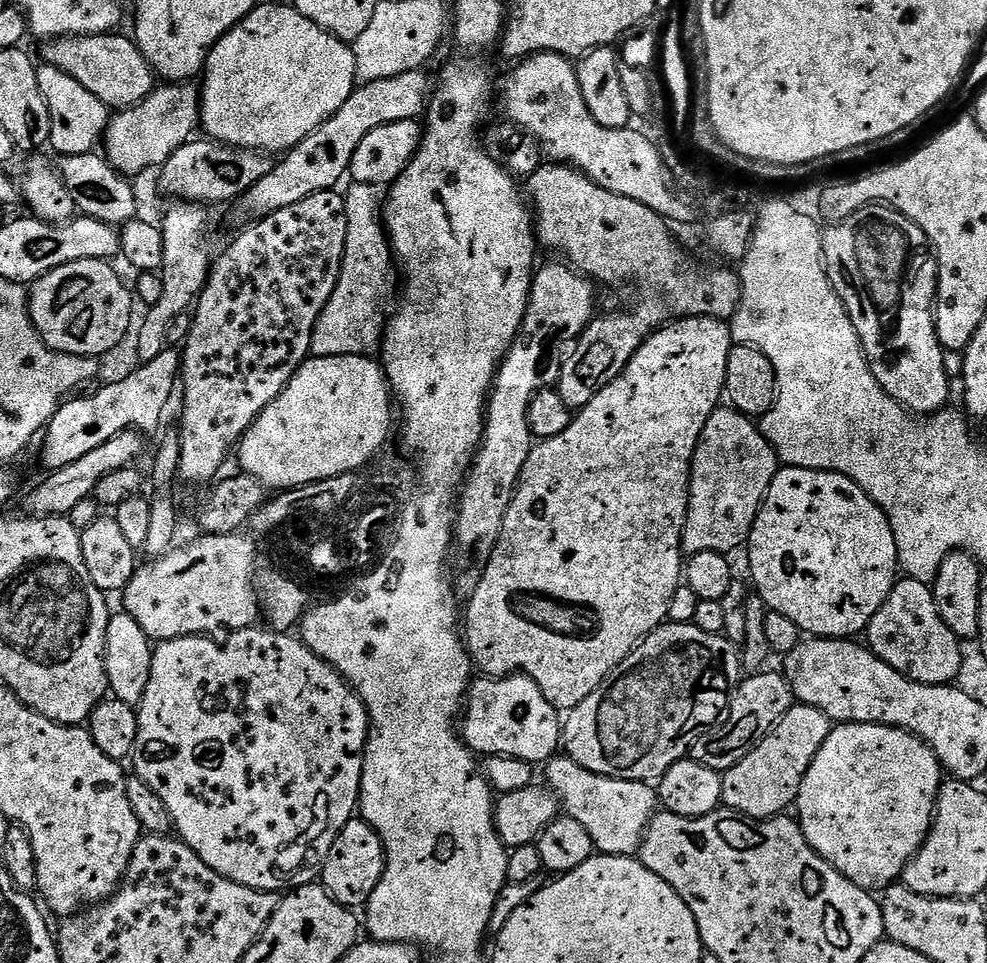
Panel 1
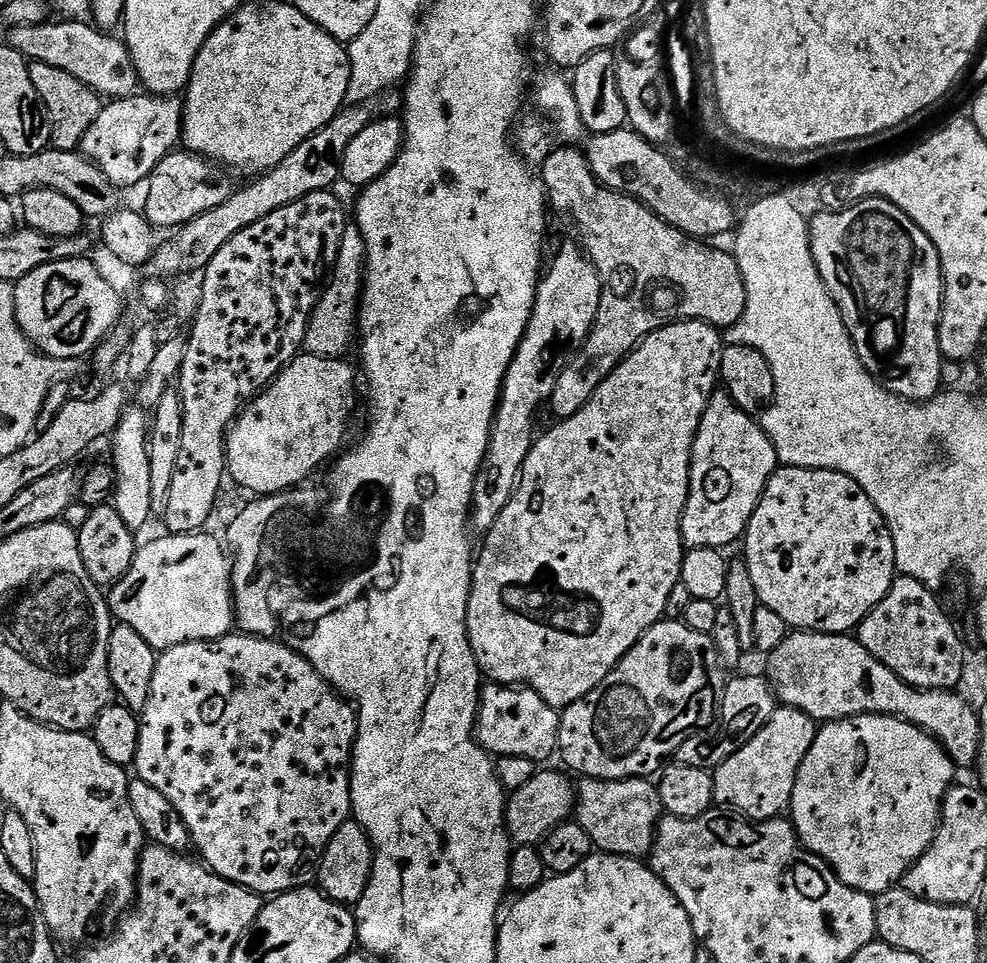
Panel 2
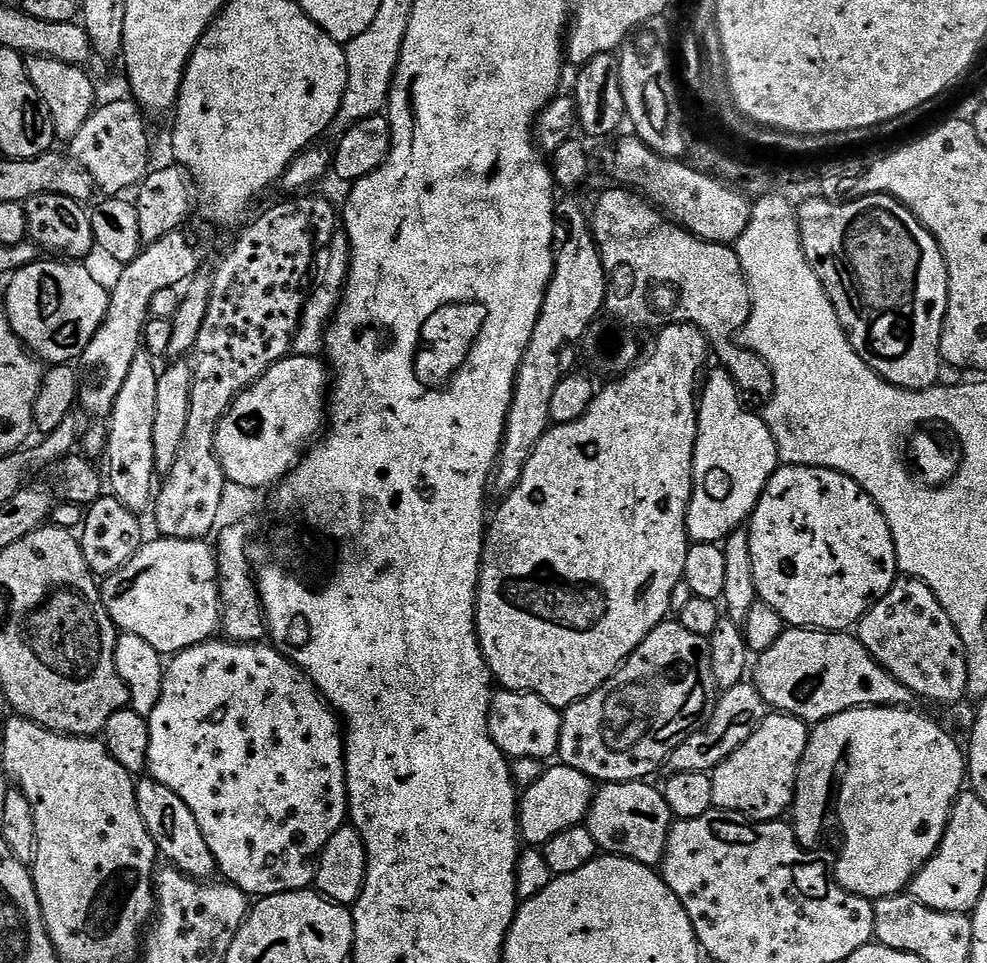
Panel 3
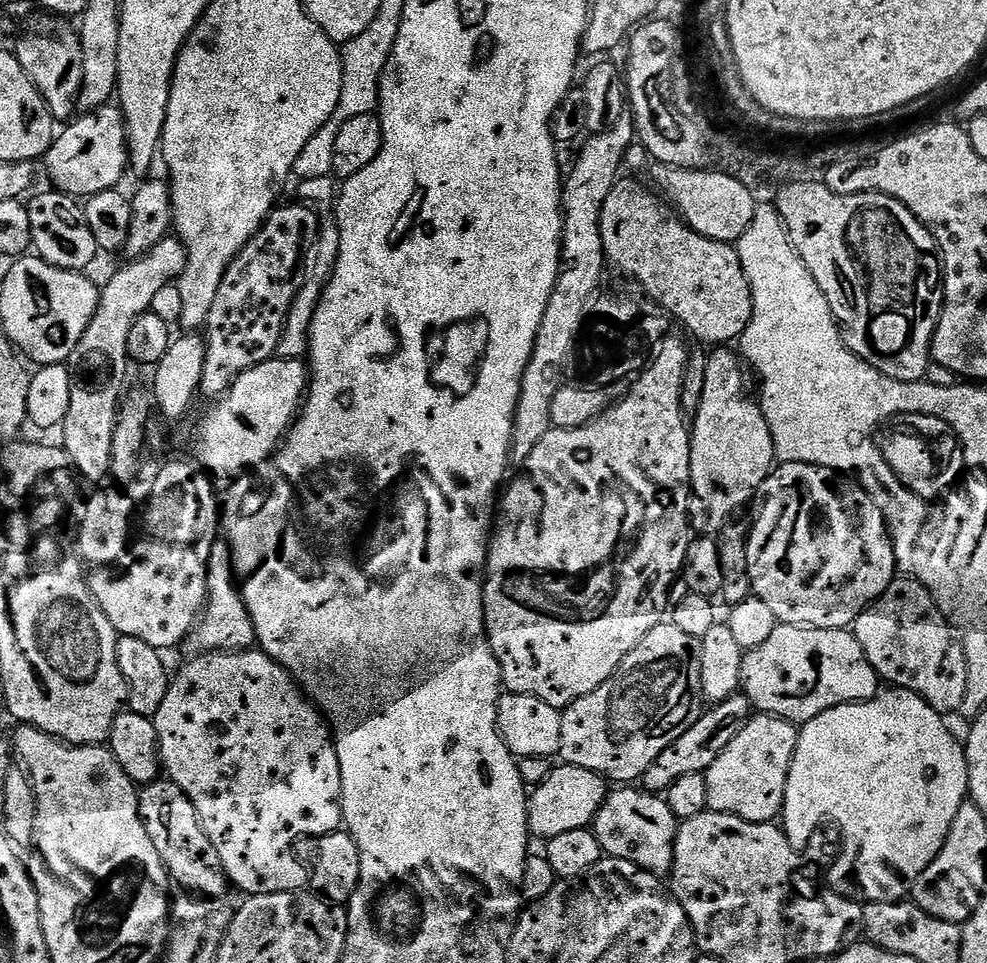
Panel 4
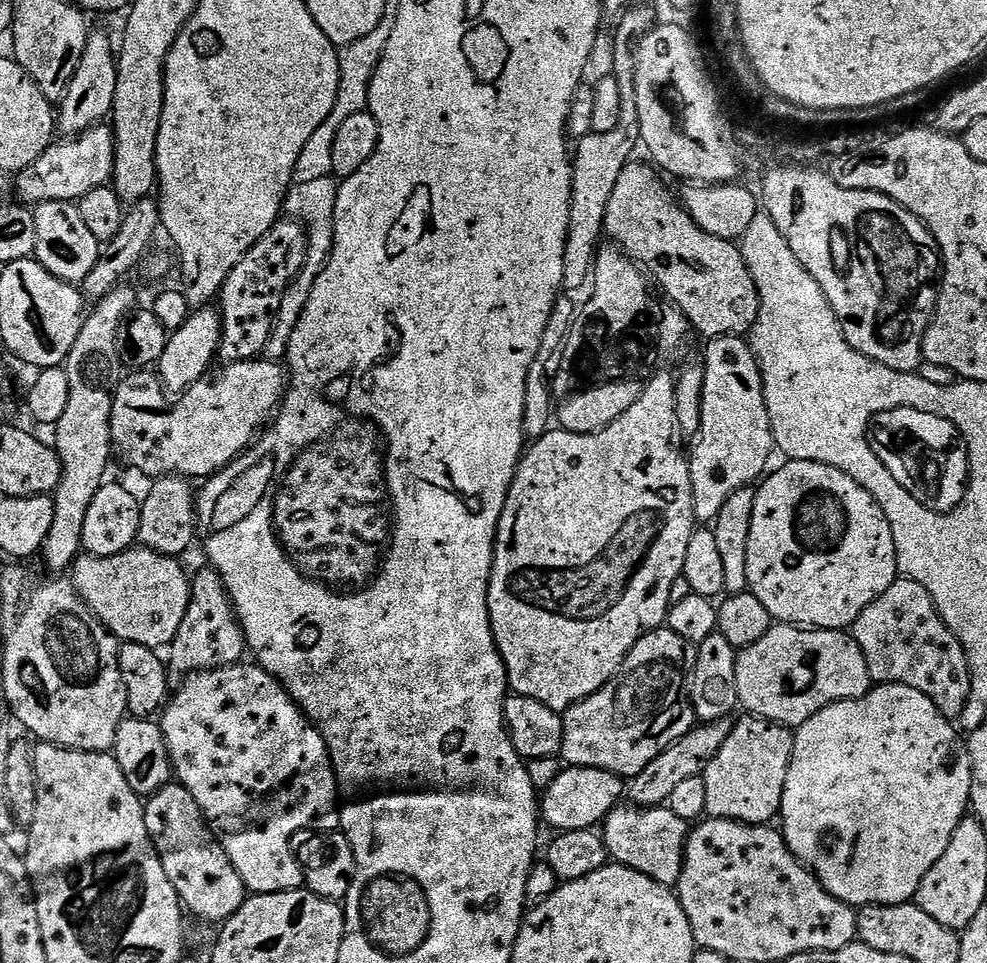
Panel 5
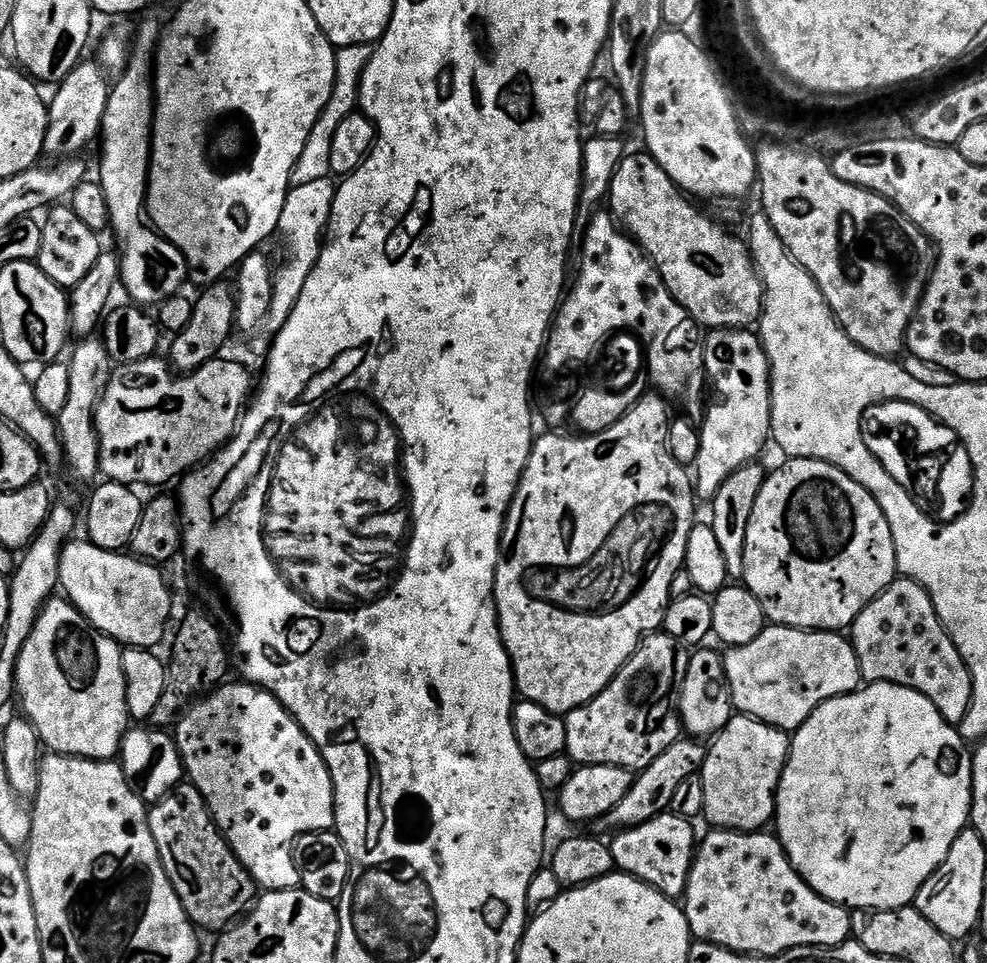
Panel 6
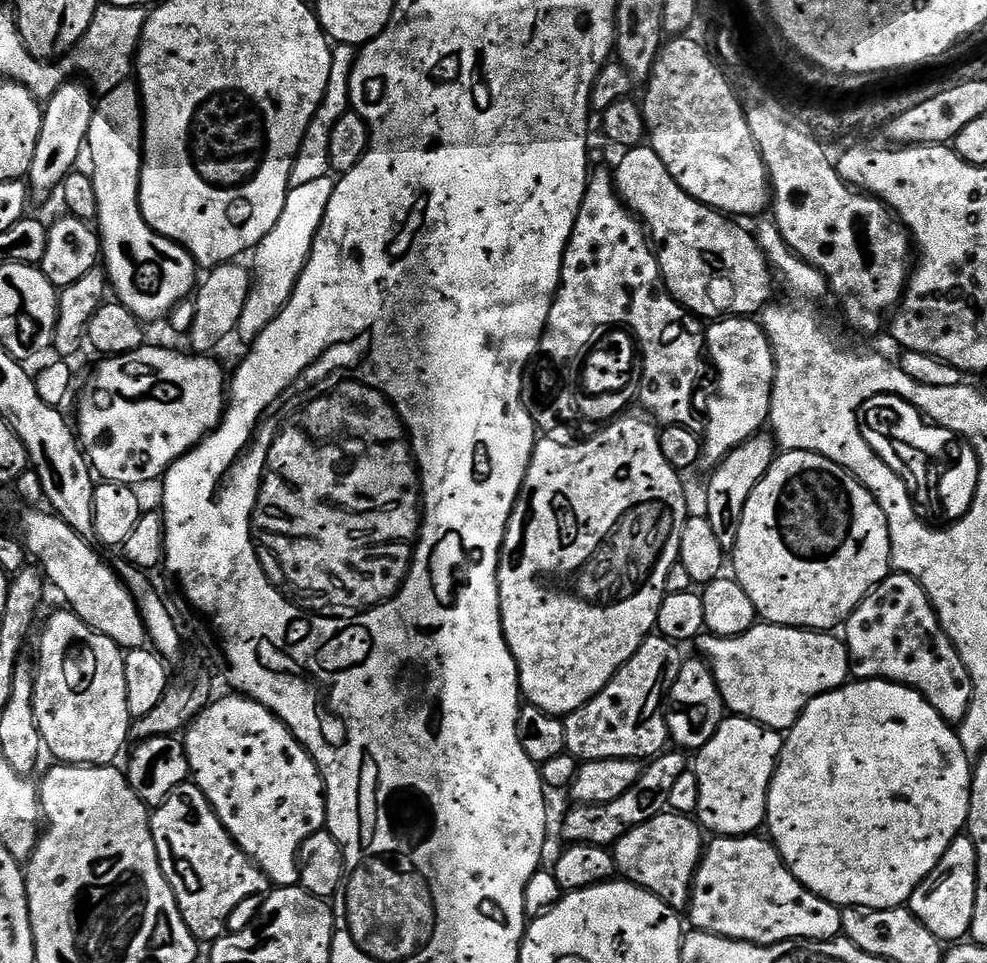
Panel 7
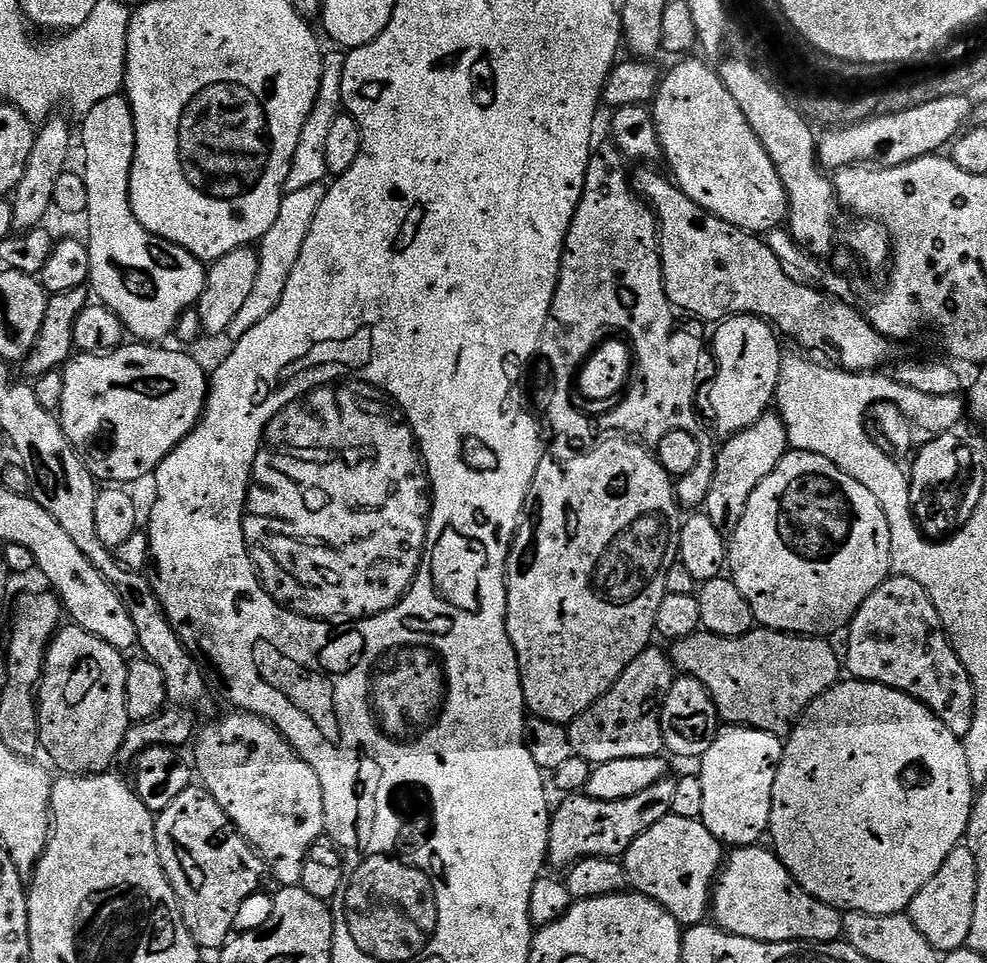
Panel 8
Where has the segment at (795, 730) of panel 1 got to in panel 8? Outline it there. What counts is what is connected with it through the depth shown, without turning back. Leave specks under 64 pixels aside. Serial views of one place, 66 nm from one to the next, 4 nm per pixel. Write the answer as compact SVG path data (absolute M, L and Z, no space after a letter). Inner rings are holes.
M728 726L717 732L710 750L699 757L698 775L702 782L702 814L700 821L718 838L721 844L732 848L750 848L761 843L769 831L768 823L772 813L774 778L784 753L785 741L777 733L763 732L757 728Z

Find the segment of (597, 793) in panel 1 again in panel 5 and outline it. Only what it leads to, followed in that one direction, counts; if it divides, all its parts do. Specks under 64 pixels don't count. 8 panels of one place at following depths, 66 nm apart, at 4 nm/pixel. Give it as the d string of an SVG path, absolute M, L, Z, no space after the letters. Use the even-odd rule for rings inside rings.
M618 806L604 820L602 835L608 847L608 855L615 863L638 870L654 882L674 886L682 874L684 847L688 845L689 821L678 818L666 806L637 808Z

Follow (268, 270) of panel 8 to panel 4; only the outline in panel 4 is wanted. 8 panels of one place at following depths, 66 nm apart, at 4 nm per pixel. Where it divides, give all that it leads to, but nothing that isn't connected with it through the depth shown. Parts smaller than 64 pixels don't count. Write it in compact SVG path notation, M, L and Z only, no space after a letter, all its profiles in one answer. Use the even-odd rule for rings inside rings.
M323 176L322 178L310 178L301 180L295 185L296 192L303 203L314 206L320 217L320 233L318 242L314 249L314 255L310 260L308 277L304 279L303 286L296 292L294 302L288 311L288 317L282 330L282 338L278 342L276 356L281 360L299 360L308 351L308 331L310 322L314 318L314 310L318 306L320 296L324 292L324 287L328 285L328 279L332 277L332 271L338 258L338 246L340 245L340 235L336 218L332 211L334 208L334 180L332 176ZM333 184L333 188L332 188Z

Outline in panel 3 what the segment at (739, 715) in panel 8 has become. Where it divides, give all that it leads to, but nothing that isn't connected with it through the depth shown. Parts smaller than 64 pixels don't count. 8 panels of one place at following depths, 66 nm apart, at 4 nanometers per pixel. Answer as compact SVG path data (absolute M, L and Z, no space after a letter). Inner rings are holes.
M789 627L770 646L770 650L759 653L754 660L754 683L758 694L764 699L769 709L785 712L796 716L809 726L815 726L820 721L834 714L842 714L851 708L870 708L873 706L908 706L914 697L910 689L902 686L887 670L874 659L862 646L855 635L847 631L821 632L810 628Z

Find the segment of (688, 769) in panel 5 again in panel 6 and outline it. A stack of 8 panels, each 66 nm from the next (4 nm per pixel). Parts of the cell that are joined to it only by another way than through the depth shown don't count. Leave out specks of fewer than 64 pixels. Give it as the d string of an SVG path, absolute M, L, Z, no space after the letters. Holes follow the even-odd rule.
M681 738L675 740L662 754L658 754L658 758L654 758L654 762L650 762L650 766L643 768L633 779L626 798L622 798L622 802L618 802L618 806L614 806L614 810L604 817L603 827L612 828L611 830L633 828L669 811L678 786L682 786L686 778L697 775L704 766L704 759L708 757L708 748L700 744L703 743L696 738Z

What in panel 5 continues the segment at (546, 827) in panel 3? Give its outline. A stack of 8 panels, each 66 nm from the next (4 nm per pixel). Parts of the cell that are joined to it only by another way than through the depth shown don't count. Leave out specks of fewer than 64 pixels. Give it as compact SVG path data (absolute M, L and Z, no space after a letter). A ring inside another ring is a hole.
M565 767L550 782L548 788L543 789L540 800L540 815L543 823L548 824L557 833L570 830L595 829L603 825L604 820L625 799L626 784L623 779L606 770L597 768L573 768Z

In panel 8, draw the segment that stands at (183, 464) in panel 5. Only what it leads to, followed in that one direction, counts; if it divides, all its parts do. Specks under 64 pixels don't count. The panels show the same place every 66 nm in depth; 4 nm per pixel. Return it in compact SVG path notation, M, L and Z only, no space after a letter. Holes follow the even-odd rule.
M125 342L119 348L112 352L104 352L101 356L73 355L72 359L63 365L64 382L58 419L66 438L72 443L72 447L76 449L80 457L84 459L84 464L90 469L97 481L111 482L116 486L132 486L135 480L144 480L147 476L149 479L160 467L161 462L196 429L196 424L204 415L204 405L208 402L209 373L207 371L204 373L203 366L194 357L187 356L184 352L171 352L170 349L164 347L168 346L153 346L148 342Z

